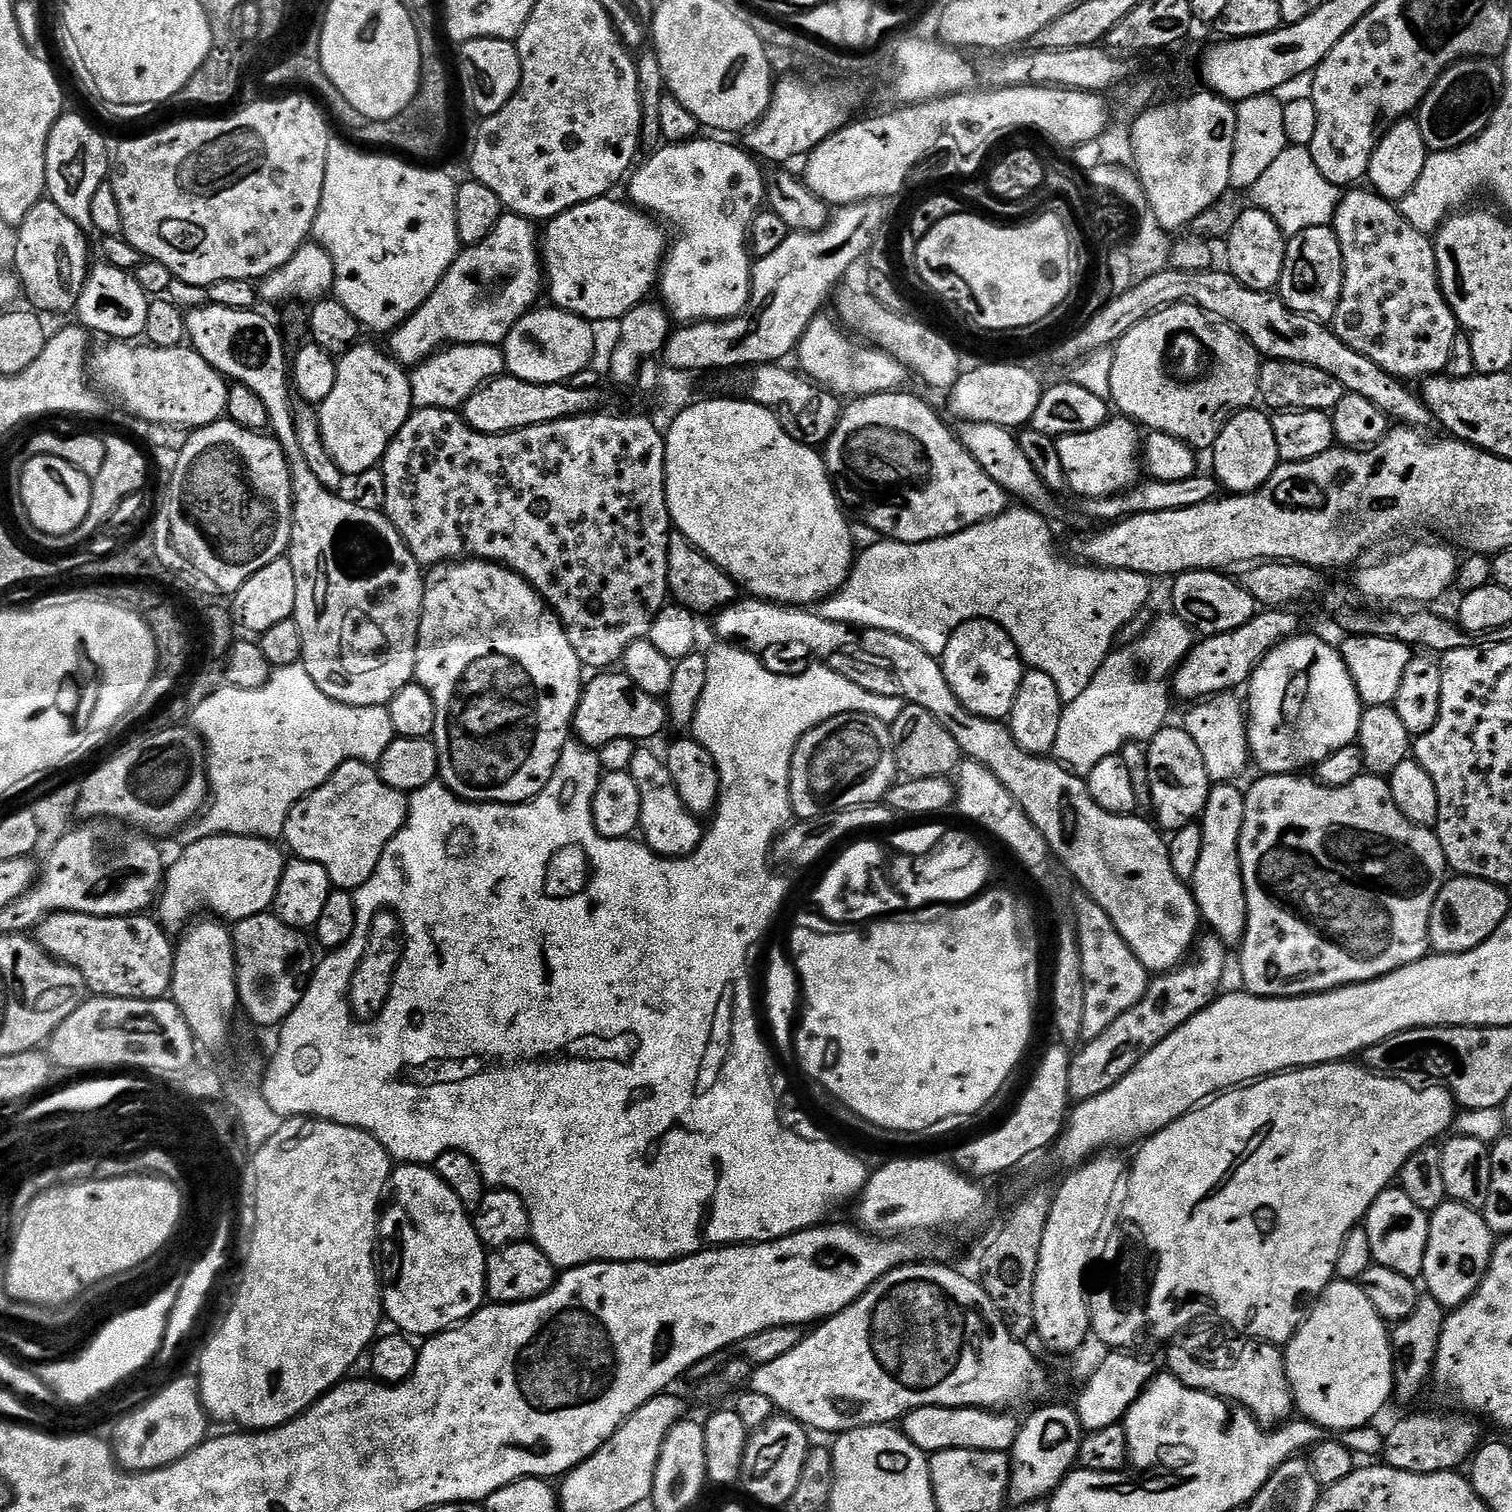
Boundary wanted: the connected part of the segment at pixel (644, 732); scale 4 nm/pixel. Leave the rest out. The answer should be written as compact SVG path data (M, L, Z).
M604 670L587 681L580 693L580 705L576 708L574 736L581 744L593 750L606 746L618 738L637 742L652 742L652 739L669 723L665 701L659 696L642 690L623 670Z

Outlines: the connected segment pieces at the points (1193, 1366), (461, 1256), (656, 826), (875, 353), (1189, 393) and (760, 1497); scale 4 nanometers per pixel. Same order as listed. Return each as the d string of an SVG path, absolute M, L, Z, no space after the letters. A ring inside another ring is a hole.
M1264 1343L1243 1349L1239 1359L1231 1363L1232 1368L1225 1373L1214 1372L1210 1366L1194 1362L1182 1350L1169 1347L1167 1353L1167 1371L1171 1375L1178 1377L1183 1384L1194 1390L1209 1392L1211 1396L1221 1396L1224 1400L1239 1404L1262 1426L1278 1426L1293 1415L1292 1387L1284 1372L1283 1351L1277 1345Z
M400 1164L393 1167L390 1177L390 1200L393 1208L383 1213L378 1236L382 1241L382 1256L388 1259L388 1269L382 1272L382 1312L393 1320L395 1327L409 1337L427 1338L469 1320L486 1304L488 1287L488 1257L478 1238L469 1209L458 1202L458 1194L442 1182L435 1167L423 1164Z
M652 746L641 747L634 754L630 771L642 794L639 831L644 832L643 843L648 845L650 851L669 858L695 854L700 843L704 841L706 828L705 825L700 825L703 824L701 817L695 816L686 806L686 802L682 802L665 757L661 753L659 756Z
M817 314L802 334L798 357L799 371L807 379L817 383L841 398L873 396L879 392L894 392L905 387L910 372L901 360L894 359L875 344L867 343L849 334L825 314Z
M1172 304L1138 322L1134 330L1115 344L1112 352L1114 370L1110 370L1110 400L1121 417L1136 421L1148 432L1170 434L1194 449L1208 450L1234 413L1257 403L1262 357L1239 330L1213 322L1207 312L1196 316L1196 311L1190 310L1190 304ZM1188 320L1198 324L1196 330L1200 338L1204 336L1206 352L1220 354L1220 360L1216 368L1206 366L1204 372L1210 372L1206 382L1186 388L1172 384L1162 374L1160 354L1164 352L1168 334L1174 332L1174 324L1186 324Z
M777 1414L767 1420L761 1428L749 1435L746 1454L742 1462L740 1480L744 1488L760 1504L768 1508L787 1505L790 1494L798 1486L798 1477L802 1475L802 1465L810 1447L809 1429L790 1416Z

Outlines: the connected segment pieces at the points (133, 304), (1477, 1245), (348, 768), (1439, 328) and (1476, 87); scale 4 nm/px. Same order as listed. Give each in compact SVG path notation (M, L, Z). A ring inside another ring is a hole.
M107 262L96 263L89 269L82 294L74 309L79 325L85 331L104 334L107 339L132 342L144 336L146 319L149 314L149 297L138 284L132 272L118 270Z
M1446 1202L1438 1206L1431 1213L1428 1222L1428 1241L1426 1242L1426 1258L1422 1273L1422 1284L1426 1287L1427 1295L1436 1299L1445 1310L1451 1310L1465 1304L1478 1290L1478 1286L1484 1280L1486 1270L1492 1261L1494 1247L1494 1234L1490 1226L1486 1226L1483 1215L1475 1207L1459 1202Z
M346 761L324 785L293 806L282 840L295 859L318 862L330 874L333 889L355 890L371 878L382 850L408 821L408 802L409 797L391 788L373 765Z
M1348 190L1343 193L1338 210L1334 214L1330 225L1336 232L1338 246L1342 246L1342 258L1344 259L1342 298L1334 321L1336 336L1342 342L1346 342L1346 346L1350 346L1358 354L1370 358L1370 362L1382 366L1382 370L1386 370L1389 376L1397 378L1408 378L1404 376L1420 376L1419 378L1439 376L1447 369L1452 357L1452 347L1454 346L1454 338L1458 335L1458 325L1452 307L1448 305L1448 300L1444 297L1443 290L1440 289L1440 273L1436 270L1436 249L1433 241L1425 233L1414 230L1414 226L1410 226L1410 222L1406 222L1406 218L1393 201L1383 200L1377 192L1371 190L1356 191L1360 190Z
M1469 58L1449 66L1418 109L1418 123L1429 153L1460 148L1482 134L1504 96L1504 85L1503 67L1495 59Z

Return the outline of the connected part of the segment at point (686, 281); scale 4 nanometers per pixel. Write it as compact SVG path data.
M695 138L684 143L669 143L667 146L661 146L651 153L652 156L644 165L641 163L639 167L631 173L630 181L632 185L629 186L628 192L631 203L635 207L659 218L661 221L673 224L681 236L675 237L674 243L669 247L665 258L664 267L660 274L658 281L658 296L665 308L668 309L669 316L673 321L679 322L681 325L687 326L693 322L703 322L705 320L733 320L735 316L741 316L744 309L748 306L748 299L752 296L752 269L754 267L753 257L750 255L750 233L752 231L752 216L748 214L755 213L757 209L765 203L766 200L766 176L760 173L761 165L743 147L737 146L735 148L732 144L723 144L723 139L712 138L716 140L702 140L703 138Z

